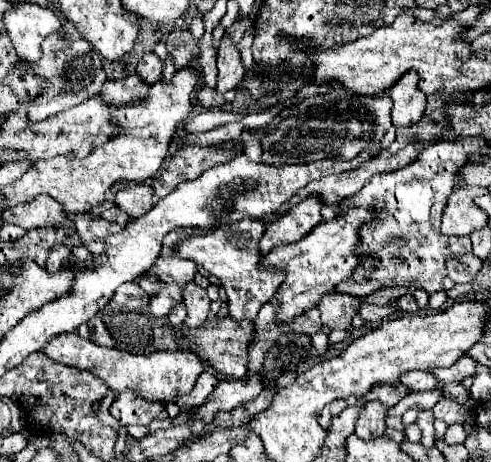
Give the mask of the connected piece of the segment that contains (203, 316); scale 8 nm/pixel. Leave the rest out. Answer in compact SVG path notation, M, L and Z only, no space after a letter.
M190 281L190 285L186 285L186 289L182 291L182 297L188 309L188 317L184 323L188 327L200 327L208 319L208 313L210 313L210 299L206 295L206 289Z

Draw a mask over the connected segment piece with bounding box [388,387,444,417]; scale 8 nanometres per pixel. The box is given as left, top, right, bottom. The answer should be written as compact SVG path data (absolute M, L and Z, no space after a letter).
M432 389L432 391L422 391L422 393L414 393L410 391L402 401L398 401L398 405L388 409L388 415L396 415L402 417L408 409L418 407L418 409L432 409L440 399L444 397L444 389Z

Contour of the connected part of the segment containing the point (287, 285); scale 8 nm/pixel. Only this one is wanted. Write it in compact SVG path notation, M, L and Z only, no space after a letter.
M360 207L348 209L348 213L342 215L340 219L320 223L304 239L290 243L290 245L282 245L278 249L272 249L266 255L266 267L268 269L282 269L286 273L286 279L282 281L282 285L278 287L278 293L274 297L278 301L278 307L280 307L278 321L288 323L294 317L306 313L326 293L332 293L336 283L350 279L352 271L360 263L360 257L354 253L354 247L360 241L358 231L370 219L374 219L374 215L368 209L360 209Z

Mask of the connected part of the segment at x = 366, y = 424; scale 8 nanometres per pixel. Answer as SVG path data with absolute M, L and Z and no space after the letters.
M368 401L362 413L358 415L356 435L364 441L384 435L384 429L386 429L384 419L386 419L386 407L380 401Z

